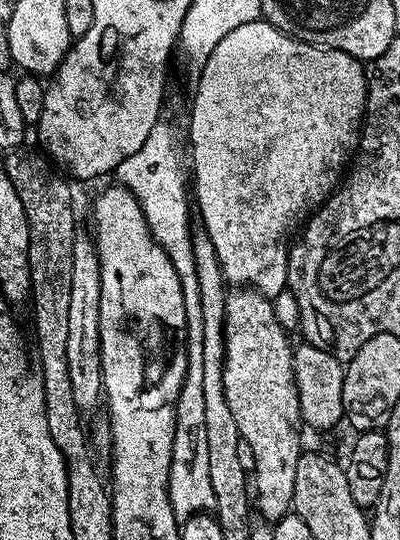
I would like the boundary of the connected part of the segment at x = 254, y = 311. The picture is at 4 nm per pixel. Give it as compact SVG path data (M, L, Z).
M236 289L229 294L226 301L226 317L224 318L224 388L226 389L226 401L230 404L230 413L234 413L234 422L240 430L240 437L250 445L254 452L254 469L250 472L254 480L254 511L261 520L278 521L283 515L292 511L292 498L294 497L294 477L298 473L298 461L302 454L300 447L300 431L296 426L301 426L300 402L298 401L298 389L294 381L294 365L292 364L293 344L288 344L288 335L284 332L284 327L280 324L280 319L276 316L276 311L272 308L273 300L261 291L255 289Z

